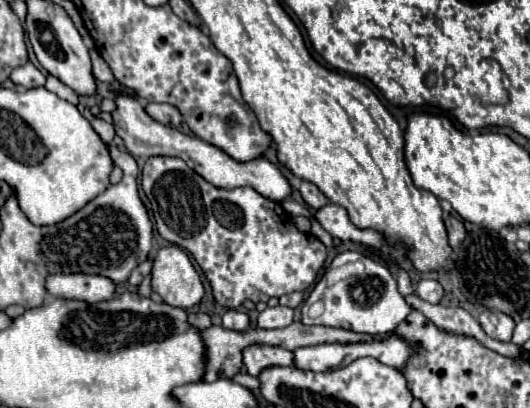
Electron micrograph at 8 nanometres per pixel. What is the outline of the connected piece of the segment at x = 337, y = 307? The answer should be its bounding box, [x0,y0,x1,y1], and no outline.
[302,252,412,334]

